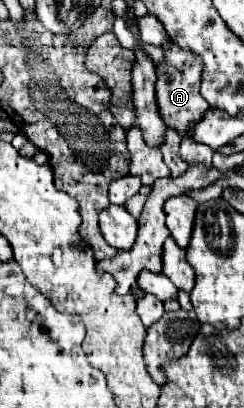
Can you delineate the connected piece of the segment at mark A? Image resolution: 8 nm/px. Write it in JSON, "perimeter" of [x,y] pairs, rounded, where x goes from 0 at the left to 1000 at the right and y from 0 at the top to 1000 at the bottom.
{"perimeter":[[[689,100],[672,110],[672,150],[639,164],[639,248],[656,282],[689,311],[721,311],[746,331],[770,316],[779,297],[828,292],[828,282],[852,272],[844,243],[820,233],[820,203],[828,203],[828,150],[779,135],[779,125],[738,120],[721,105]]]}

